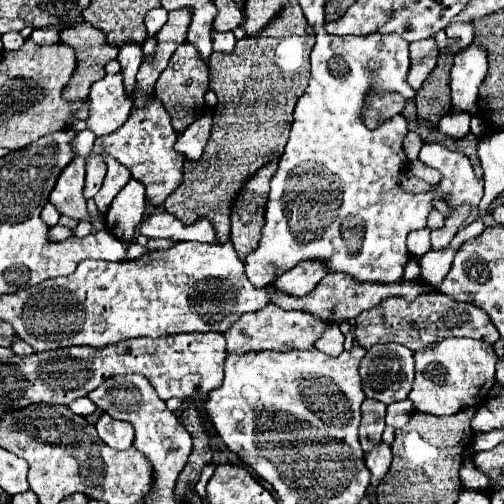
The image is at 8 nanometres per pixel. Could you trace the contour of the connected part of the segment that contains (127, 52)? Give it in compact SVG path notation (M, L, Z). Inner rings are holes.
M129 41L127 45L119 47L119 57L117 61L121 63L121 73L125 77L125 89L133 97L135 95L135 75L139 71L139 65L143 61L143 49L141 43Z

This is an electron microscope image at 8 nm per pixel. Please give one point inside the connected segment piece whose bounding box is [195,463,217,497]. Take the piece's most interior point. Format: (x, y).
(208, 471)

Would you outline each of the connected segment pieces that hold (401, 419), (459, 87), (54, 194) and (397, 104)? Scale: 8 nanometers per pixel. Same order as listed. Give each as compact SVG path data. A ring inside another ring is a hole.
M401 401L401 403L392 403L387 406L386 425L392 428L402 429L407 424L407 419L411 419L415 407L409 401Z
M471 43L469 49L455 53L451 69L453 107L477 113L477 89L487 75L487 67L487 51L481 45Z
M75 157L63 169L55 189L51 191L49 201L57 207L61 215L67 215L73 219L91 217L87 211L87 199L83 197L83 185L85 185L85 159Z
M369 93L369 97L365 97L365 107L363 107L365 125L369 129L377 129L383 121L401 113L405 103L407 103L407 99L399 93L383 93L383 95Z

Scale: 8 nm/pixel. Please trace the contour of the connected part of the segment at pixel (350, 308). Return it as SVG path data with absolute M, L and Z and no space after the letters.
M329 273L325 275L319 285L307 293L305 297L289 297L285 293L279 293L273 289L273 285L267 285L271 293L271 301L275 301L283 309L299 309L313 313L317 317L323 317L325 321L339 321L339 319L355 319L361 311L367 311L375 305L379 305L387 297L405 297L405 301L413 301L423 293L423 285L409 283L409 281L397 281L395 285L379 285L379 283L361 283L355 281L355 277L347 277L347 273Z

